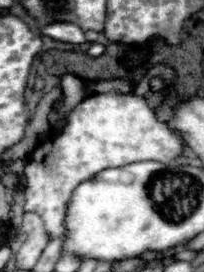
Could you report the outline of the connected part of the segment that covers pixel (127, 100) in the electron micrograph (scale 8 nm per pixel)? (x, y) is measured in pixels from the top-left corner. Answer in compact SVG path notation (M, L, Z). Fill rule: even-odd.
M91 94L75 108L63 112L65 98L61 96L51 112L49 124L55 132L49 140L37 144L25 164L25 212L35 212L45 222L49 238L63 234L63 216L71 190L83 180L93 178L105 168L117 168L141 160L171 162L183 154L181 136L165 122L159 122L153 108L137 94Z

